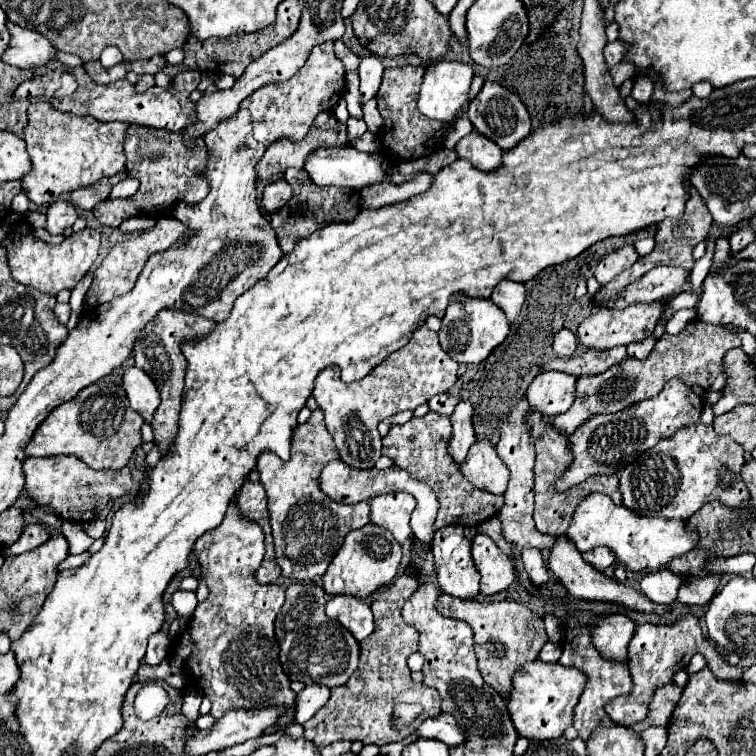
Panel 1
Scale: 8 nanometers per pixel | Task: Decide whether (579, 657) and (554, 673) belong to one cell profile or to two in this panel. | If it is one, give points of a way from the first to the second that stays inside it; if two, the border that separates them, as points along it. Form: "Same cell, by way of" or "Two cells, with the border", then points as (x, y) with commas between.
Two cells, with the border (559, 662), (565, 666), (581, 669), (584, 673), (588, 674), (586, 688), (582, 695), (580, 695), (580, 700), (573, 712), (573, 725)

